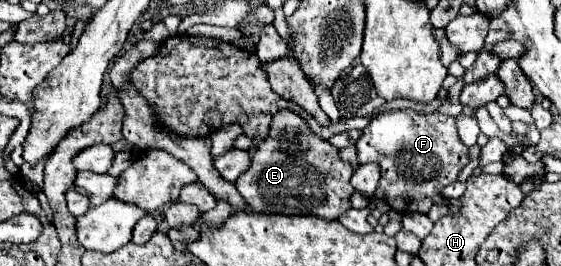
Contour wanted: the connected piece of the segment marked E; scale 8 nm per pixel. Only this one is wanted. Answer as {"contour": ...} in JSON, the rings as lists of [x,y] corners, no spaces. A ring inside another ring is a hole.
{"contour":[[[281,124],[285,133],[297,134],[297,151],[287,151],[279,141],[265,139],[257,145],[253,153],[251,167],[237,179],[235,187],[255,213],[273,213],[273,215],[317,215],[327,221],[339,219],[351,205],[351,185],[349,179],[353,169],[349,163],[337,157],[337,149],[325,139],[296,128],[296,124]]]}

